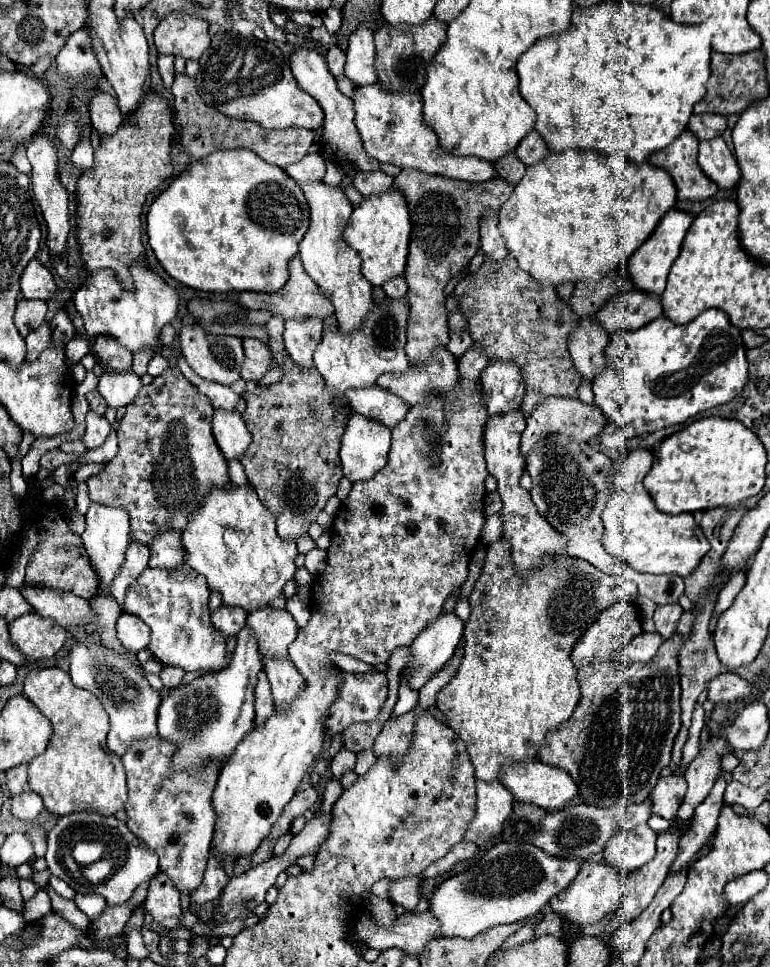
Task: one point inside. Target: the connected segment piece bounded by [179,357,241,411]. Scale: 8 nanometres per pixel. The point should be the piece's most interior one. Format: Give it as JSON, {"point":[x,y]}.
{"point":[224,398]}

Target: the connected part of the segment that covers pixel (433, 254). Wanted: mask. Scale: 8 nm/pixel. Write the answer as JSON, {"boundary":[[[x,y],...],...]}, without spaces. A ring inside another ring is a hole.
{"boundary":[[[403,169],[395,177],[393,187],[403,193],[413,225],[405,269],[405,281],[409,285],[405,295],[409,307],[405,355],[411,361],[409,365],[421,365],[421,361],[429,361],[429,353],[433,353],[435,345],[449,343],[443,293],[445,285],[453,275],[461,273],[479,251],[481,217],[497,217],[501,205],[511,197],[513,187],[499,177],[482,183],[469,183],[437,175],[425,175],[413,169]],[[489,203],[495,203],[495,207],[491,207]]]}

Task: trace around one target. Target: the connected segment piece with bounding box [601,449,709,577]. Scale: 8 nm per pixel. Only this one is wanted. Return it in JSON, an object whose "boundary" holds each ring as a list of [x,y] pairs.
{"boundary":[[[635,449],[625,461],[615,463],[609,477],[609,499],[601,513],[603,519],[603,543],[605,549],[629,563],[639,573],[667,573],[689,577],[693,569],[701,563],[701,557],[709,551],[709,541],[703,531],[697,529],[693,515],[665,515],[655,505],[647,489],[643,487],[643,477],[653,465],[653,455],[647,449]]]}

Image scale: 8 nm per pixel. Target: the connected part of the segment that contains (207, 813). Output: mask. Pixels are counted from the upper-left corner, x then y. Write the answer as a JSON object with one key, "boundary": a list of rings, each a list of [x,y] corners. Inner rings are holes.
{"boundary":[[[161,737],[143,739],[131,745],[125,753],[123,765],[129,785],[127,827],[139,837],[147,849],[159,855],[159,871],[175,885],[175,889],[185,895],[199,887],[203,871],[209,859],[209,845],[213,837],[215,811],[211,805],[211,795],[219,777],[217,767],[205,767],[195,777],[185,771],[171,771],[171,757],[175,745]]]}

